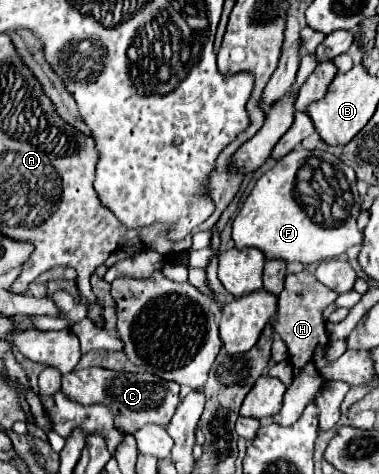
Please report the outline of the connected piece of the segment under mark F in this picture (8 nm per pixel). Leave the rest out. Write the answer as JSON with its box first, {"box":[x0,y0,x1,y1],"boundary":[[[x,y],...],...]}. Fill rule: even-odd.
{"box":[233,148,363,264],"boundary":[[[295,148],[257,180],[255,188],[251,190],[251,194],[247,196],[239,214],[233,220],[235,248],[243,250],[243,248],[253,246],[253,248],[263,250],[265,258],[269,258],[269,260],[283,258],[285,262],[297,260],[301,264],[311,264],[311,262],[337,258],[343,252],[347,252],[351,246],[361,246],[363,232],[355,224],[355,218],[359,214],[357,204],[349,210],[349,216],[345,220],[341,220],[335,228],[327,228],[325,218],[323,218],[323,222],[315,222],[307,214],[307,210],[295,200],[293,192],[295,192],[297,172],[299,172],[303,160],[309,156],[311,156],[311,152],[307,152],[305,148]]]}

